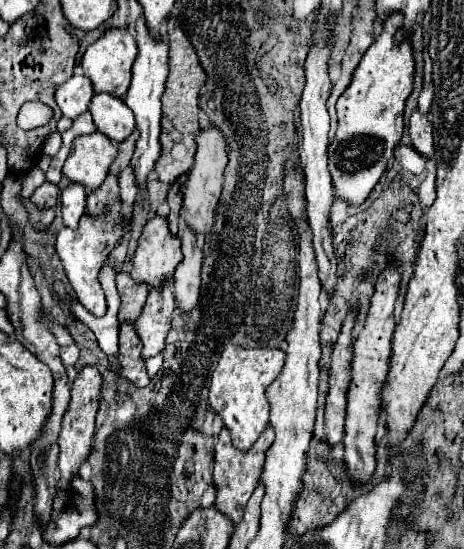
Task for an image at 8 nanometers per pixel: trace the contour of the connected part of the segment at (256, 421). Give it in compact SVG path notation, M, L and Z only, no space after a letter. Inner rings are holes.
M227 345L223 349L211 377L209 407L213 413L221 415L225 427L231 433L233 447L239 451L247 451L269 425L269 403L265 389L277 379L283 363L285 353L281 349L241 349L239 345Z

